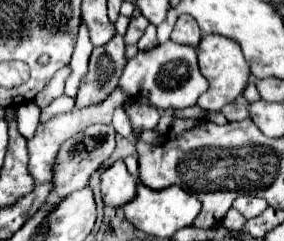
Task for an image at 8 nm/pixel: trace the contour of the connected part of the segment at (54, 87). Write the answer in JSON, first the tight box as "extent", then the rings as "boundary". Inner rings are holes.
{"extent":[34,66,72,108],"boundary":[[[70,66],[60,68],[58,74],[54,74],[54,78],[48,82],[48,86],[34,98],[34,102],[36,102],[40,108],[44,108],[44,106],[48,106],[54,98],[62,96],[62,94],[64,94],[64,82],[66,82],[66,78],[70,76],[70,72],[72,72]]]}

